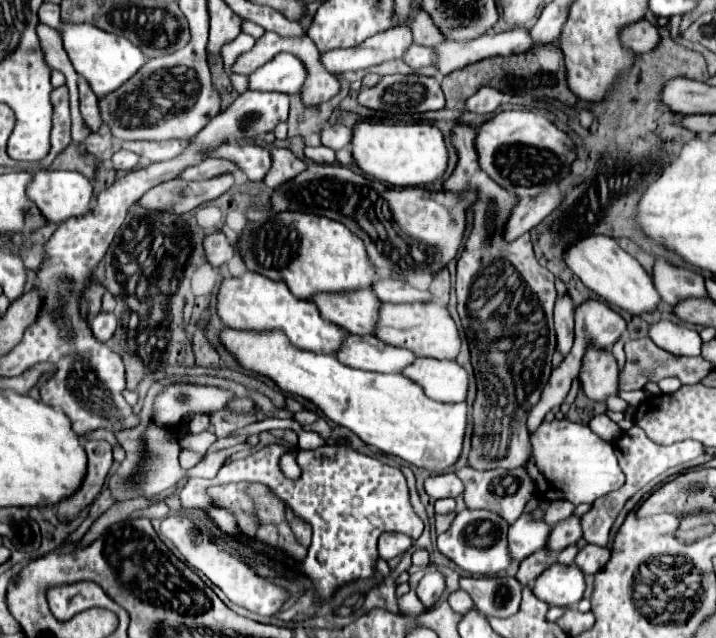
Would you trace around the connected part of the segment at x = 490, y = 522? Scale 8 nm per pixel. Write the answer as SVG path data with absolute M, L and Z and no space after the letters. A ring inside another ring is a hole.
M464 510L456 514L456 520L450 530L438 536L438 550L472 574L494 576L514 564L514 558L510 556L508 548L508 528L510 524L506 524L506 520L502 520L502 516L494 512Z

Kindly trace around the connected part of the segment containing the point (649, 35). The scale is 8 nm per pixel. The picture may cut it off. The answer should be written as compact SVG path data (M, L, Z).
M646 18L620 28L620 44L634 54L650 52L658 42L658 30Z

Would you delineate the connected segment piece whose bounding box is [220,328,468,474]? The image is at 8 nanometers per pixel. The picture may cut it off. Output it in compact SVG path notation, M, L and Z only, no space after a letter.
M226 328L220 336L242 368L272 378L284 392L312 400L332 422L352 430L362 442L434 474L448 472L458 462L468 422L466 402L436 402L424 394L420 384L402 374L374 374L350 368L330 354L294 348L280 330L240 332Z

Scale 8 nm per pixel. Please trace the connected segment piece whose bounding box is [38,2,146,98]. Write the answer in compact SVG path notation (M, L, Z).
M44 2L38 12L38 18L42 24L48 24L62 34L64 50L68 52L74 70L88 80L90 88L94 90L94 94L98 98L108 96L110 92L118 90L126 80L130 80L130 76L134 76L142 68L142 64L146 64L142 50L122 36L108 34L92 24L64 24L60 20L60 6L58 4Z

